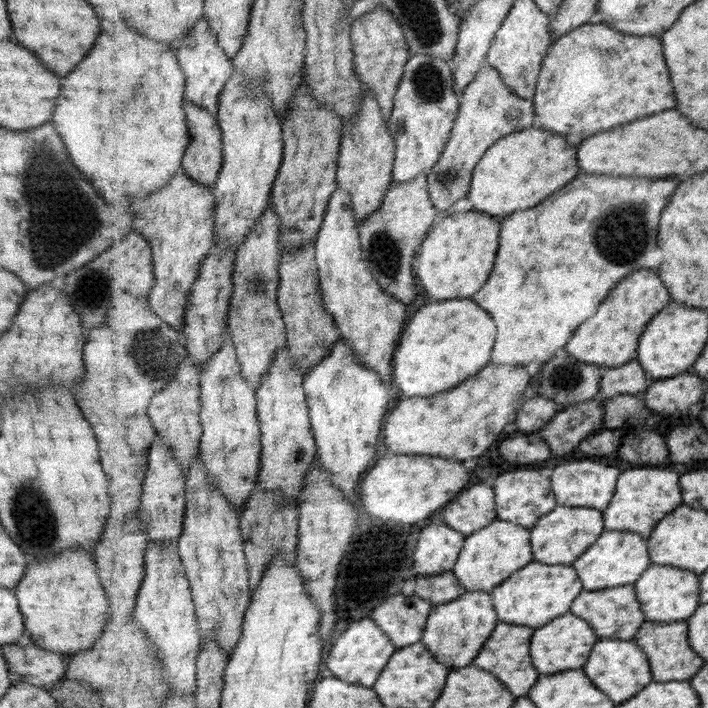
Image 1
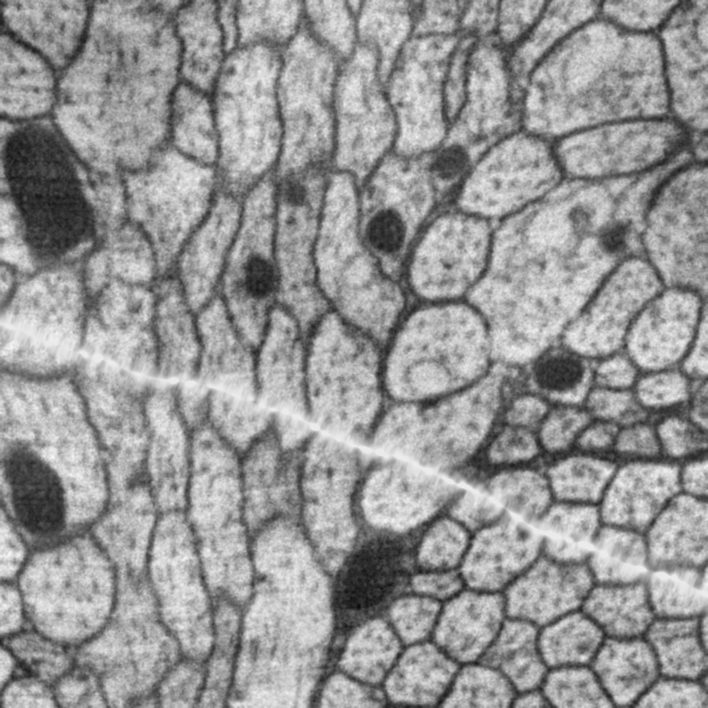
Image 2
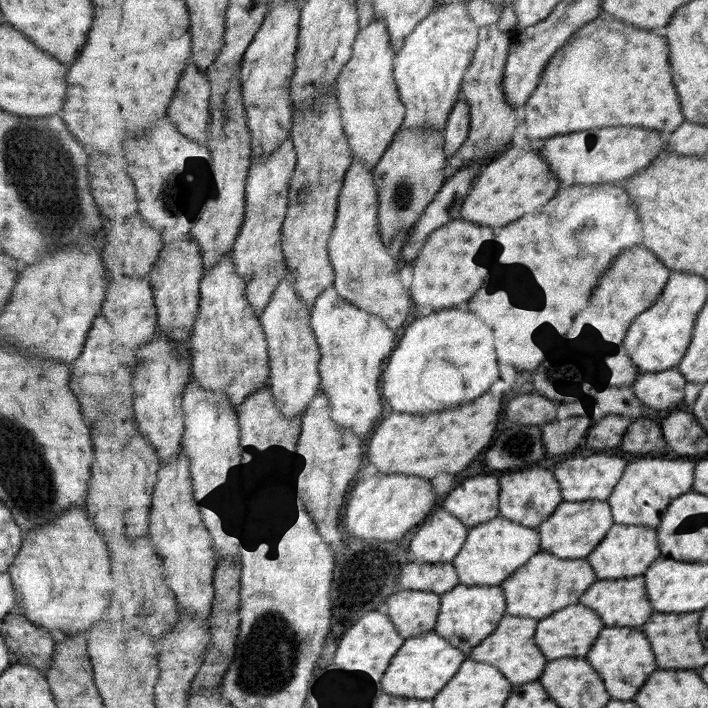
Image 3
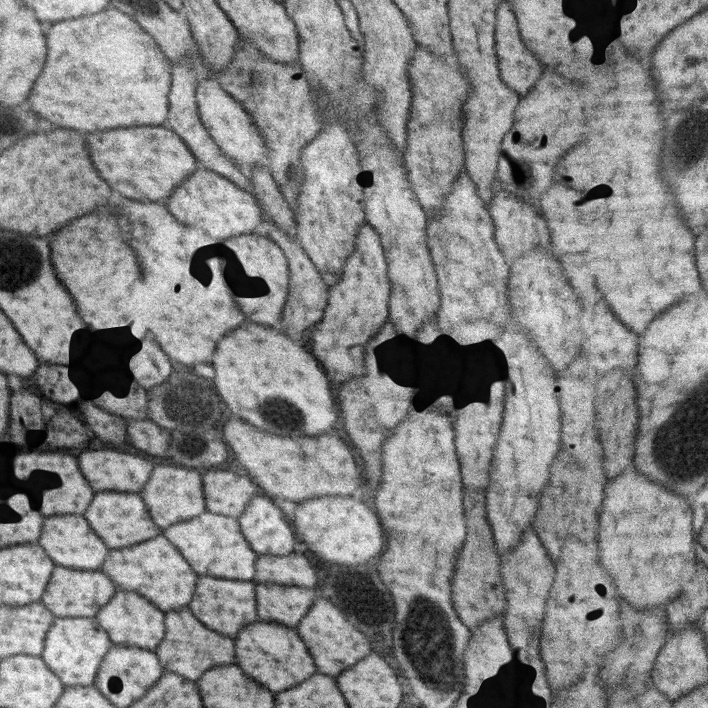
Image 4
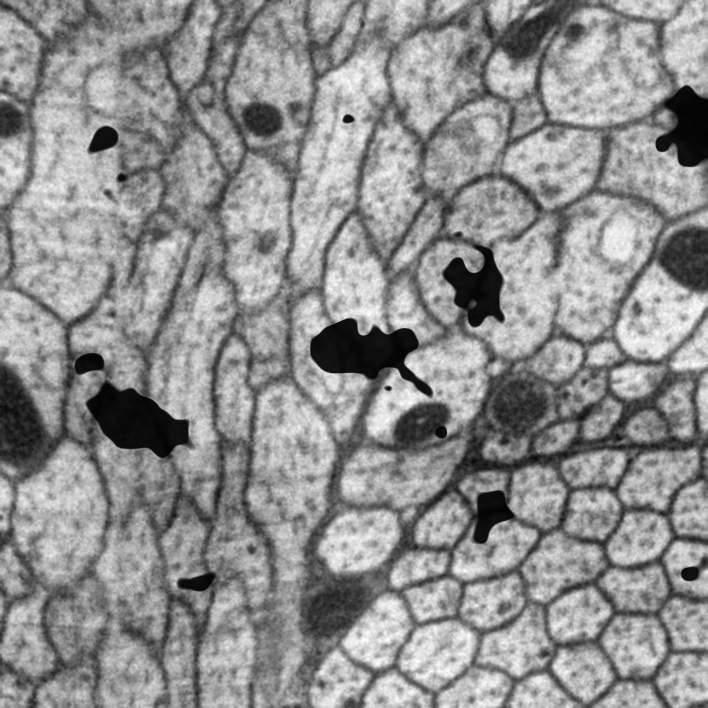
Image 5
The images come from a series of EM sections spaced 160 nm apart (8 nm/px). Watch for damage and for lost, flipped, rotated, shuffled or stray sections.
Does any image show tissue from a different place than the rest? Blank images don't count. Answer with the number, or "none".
none

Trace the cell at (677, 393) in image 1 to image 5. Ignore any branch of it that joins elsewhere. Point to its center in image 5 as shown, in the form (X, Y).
(636, 380)

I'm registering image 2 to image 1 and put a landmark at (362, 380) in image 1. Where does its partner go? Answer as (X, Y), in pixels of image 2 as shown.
(357, 378)

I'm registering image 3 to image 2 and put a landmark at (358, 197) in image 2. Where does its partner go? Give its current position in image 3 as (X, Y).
(363, 199)

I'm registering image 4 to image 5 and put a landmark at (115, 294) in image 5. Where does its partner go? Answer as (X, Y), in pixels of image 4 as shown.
(592, 294)

